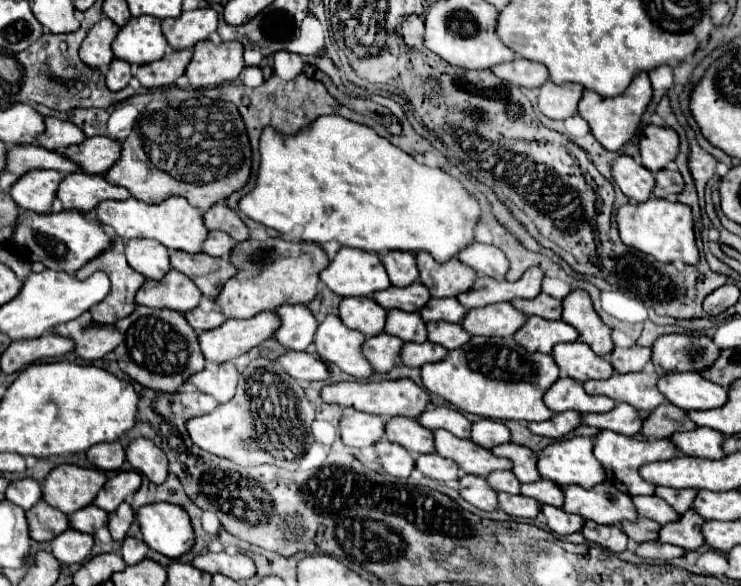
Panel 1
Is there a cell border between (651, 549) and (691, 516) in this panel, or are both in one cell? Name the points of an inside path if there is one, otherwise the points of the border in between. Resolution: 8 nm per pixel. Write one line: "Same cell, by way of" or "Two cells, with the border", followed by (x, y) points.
Two cells, with the border (658, 539), (661, 542), (679, 548), (683, 548), (683, 550), (686, 550), (686, 552)

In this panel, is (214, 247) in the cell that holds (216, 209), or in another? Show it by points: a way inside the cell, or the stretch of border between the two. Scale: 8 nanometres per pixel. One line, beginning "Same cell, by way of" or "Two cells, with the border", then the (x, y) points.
Two cells, with the border (210, 231), (220, 230), (226, 232), (229, 236), (232, 236), (232, 239), (235, 242)

